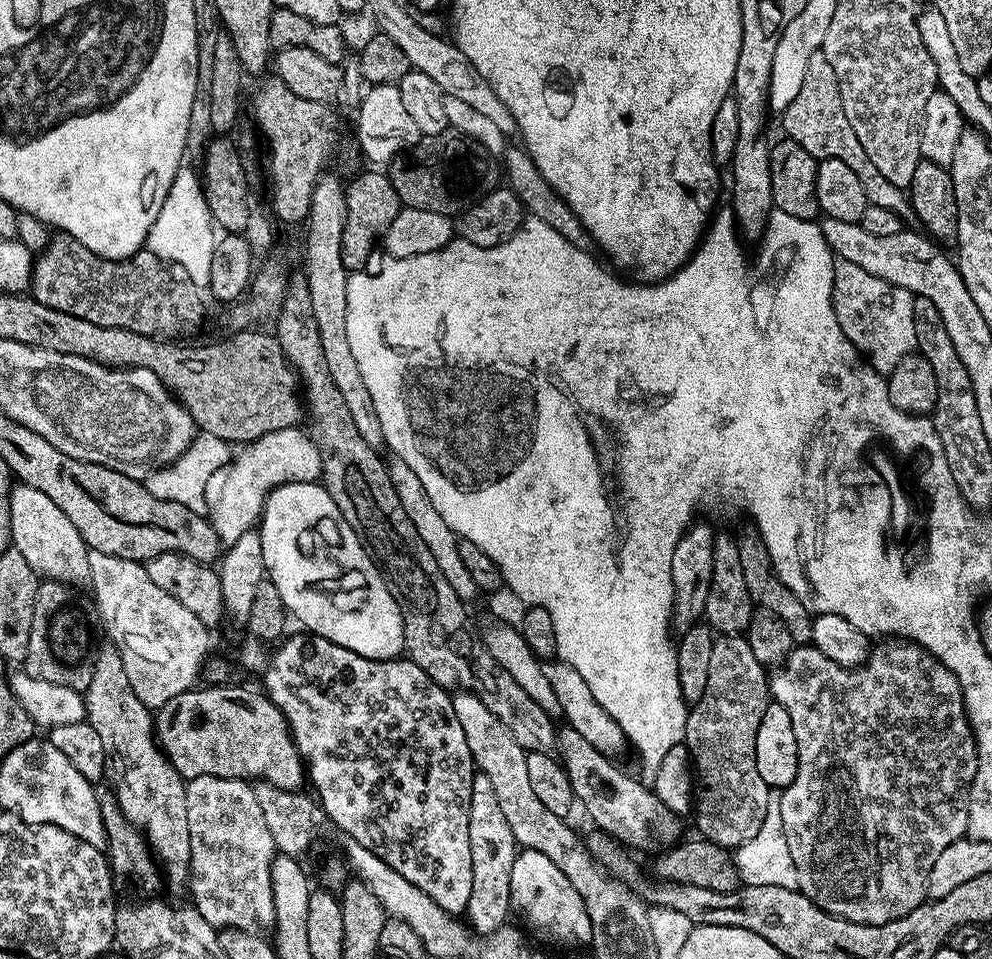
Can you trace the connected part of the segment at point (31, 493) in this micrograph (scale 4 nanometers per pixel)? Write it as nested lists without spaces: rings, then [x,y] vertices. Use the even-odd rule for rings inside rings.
[[[24,482],[19,483],[13,487],[11,494],[11,516],[14,546],[22,554],[22,558],[26,558],[26,562],[30,562],[30,566],[35,569],[37,576],[56,586],[87,585],[91,581],[92,558],[88,544],[85,542],[82,533],[76,536],[79,531],[75,529],[73,522],[70,522],[70,518],[66,518],[66,514],[50,497],[42,494],[32,485]]]

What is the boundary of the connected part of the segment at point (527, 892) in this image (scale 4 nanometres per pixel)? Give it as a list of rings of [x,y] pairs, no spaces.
[[[526,848],[516,853],[514,870],[510,870],[510,894],[512,908],[515,911],[528,912],[528,916],[540,928],[553,928],[556,932],[573,932],[584,942],[591,941],[592,927],[586,914],[586,906],[582,906],[582,898],[578,898],[578,890],[570,886],[570,878],[546,858],[538,850]]]

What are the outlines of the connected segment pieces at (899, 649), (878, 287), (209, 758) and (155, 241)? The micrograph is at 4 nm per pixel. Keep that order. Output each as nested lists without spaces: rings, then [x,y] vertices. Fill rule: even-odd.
[[[900,640],[889,644],[892,644],[889,648],[880,648],[877,652],[875,649],[868,664],[854,669],[840,667],[815,646],[800,646],[788,657],[786,667],[780,670],[785,672],[778,673],[776,677],[773,675],[770,680],[771,699],[790,714],[790,722],[794,722],[794,738],[798,742],[798,774],[794,782],[779,793],[778,799],[786,846],[790,848],[790,858],[794,858],[794,870],[798,870],[799,891],[809,896],[819,908],[856,924],[885,924],[910,914],[910,910],[925,903],[929,864],[942,854],[942,850],[946,850],[946,846],[955,840],[965,839],[968,830],[970,792],[966,787],[966,772],[964,776],[960,767],[964,764],[963,754],[975,755],[976,740],[968,725],[960,684],[956,676],[918,642]]]
[[[841,258],[832,262],[832,312],[838,318],[838,326],[844,337],[850,338],[857,353],[863,354],[873,368],[881,374],[894,370],[894,358],[900,356],[903,348],[910,343],[910,309],[908,308],[908,289],[886,282],[849,260]]]
[[[200,686],[157,709],[156,732],[163,751],[185,781],[199,776],[221,776],[299,789],[299,784],[305,783],[306,768],[283,712],[267,695],[236,687]]]
[[[181,166],[178,170],[170,186],[170,194],[166,196],[166,202],[162,204],[162,210],[148,235],[146,248],[158,258],[182,266],[186,274],[190,274],[190,278],[194,278],[197,286],[204,290],[210,282],[210,258],[214,254],[218,232],[204,197],[201,177],[188,167]]]

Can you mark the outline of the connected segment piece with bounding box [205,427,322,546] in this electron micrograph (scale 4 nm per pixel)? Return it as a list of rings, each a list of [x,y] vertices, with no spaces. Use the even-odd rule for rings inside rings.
[[[299,427],[287,428],[286,430],[274,430],[262,438],[251,441],[240,453],[236,452],[231,457],[227,466],[219,469],[218,475],[209,483],[205,490],[207,500],[206,519],[212,529],[218,534],[221,545],[231,546],[242,538],[242,534],[253,531],[261,519],[266,507],[268,495],[273,488],[280,488],[283,484],[306,484],[321,479],[322,473],[319,467],[314,466],[314,449],[309,437]]]

